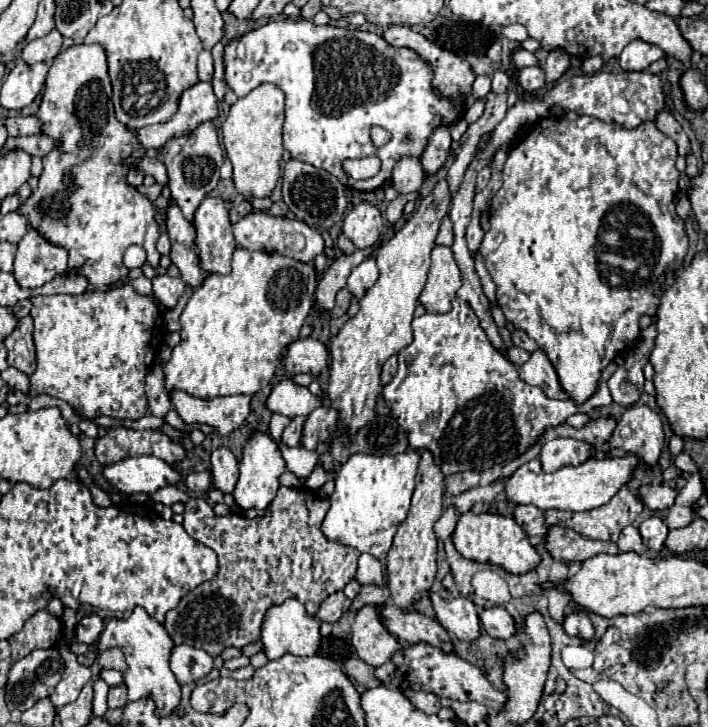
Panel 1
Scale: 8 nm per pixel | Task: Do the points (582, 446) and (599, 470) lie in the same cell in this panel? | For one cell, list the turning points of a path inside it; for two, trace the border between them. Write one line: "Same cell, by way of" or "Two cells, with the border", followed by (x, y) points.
Two cells, with the border (539, 457), (545, 472), (554, 472), (568, 465), (581, 465), (591, 457)

